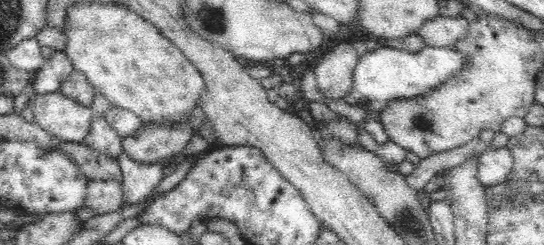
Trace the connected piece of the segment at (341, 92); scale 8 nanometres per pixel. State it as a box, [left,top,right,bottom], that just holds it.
[314,41,359,100]

